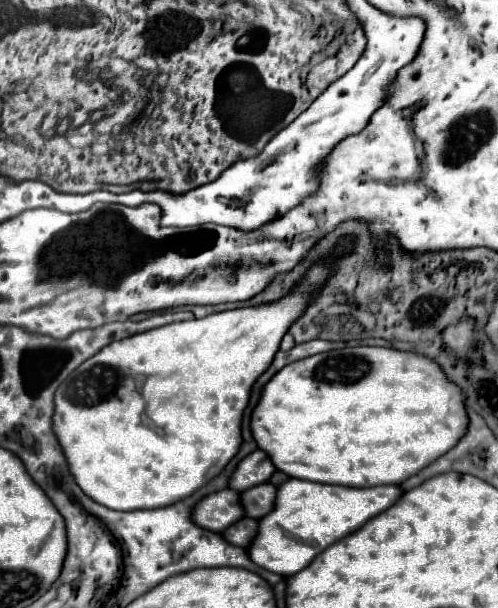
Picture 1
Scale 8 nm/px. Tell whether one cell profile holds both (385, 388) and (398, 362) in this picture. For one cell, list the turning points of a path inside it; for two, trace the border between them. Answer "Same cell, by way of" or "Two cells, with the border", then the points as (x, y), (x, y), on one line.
Same cell, by way of (374, 384)

